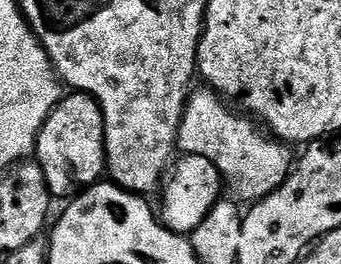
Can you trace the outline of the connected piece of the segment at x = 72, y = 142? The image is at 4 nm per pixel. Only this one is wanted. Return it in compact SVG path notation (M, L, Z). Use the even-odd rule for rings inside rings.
M78 91L61 97L38 134L35 150L36 164L45 172L52 198L68 200L91 188L107 169L104 117L99 102Z

